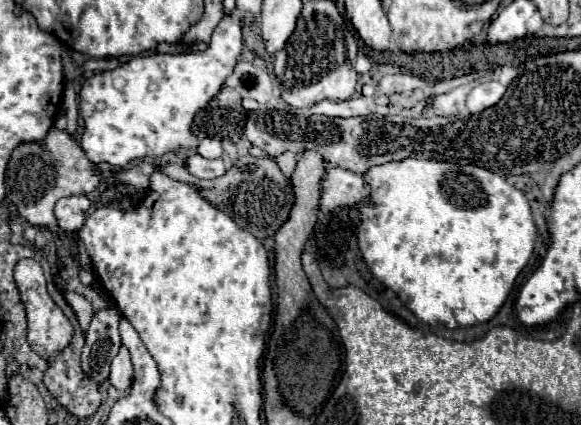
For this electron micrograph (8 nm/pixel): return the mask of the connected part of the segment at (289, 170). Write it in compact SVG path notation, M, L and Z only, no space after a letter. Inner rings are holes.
M283 152L283 154L277 156L275 160L277 160L277 164L281 166L281 170L283 170L285 176L291 176L291 174L293 174L295 164L297 164L297 156L295 156L293 152Z

